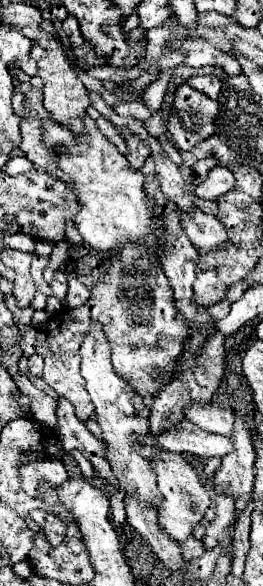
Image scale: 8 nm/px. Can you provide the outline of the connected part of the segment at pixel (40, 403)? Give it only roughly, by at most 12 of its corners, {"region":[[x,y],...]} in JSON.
{"region":[[24,375],[16,385],[32,399],[34,417],[56,427],[56,403]]}

